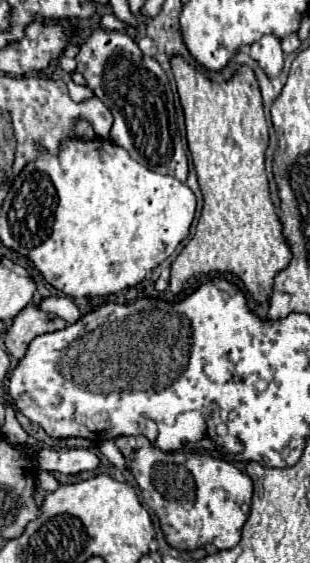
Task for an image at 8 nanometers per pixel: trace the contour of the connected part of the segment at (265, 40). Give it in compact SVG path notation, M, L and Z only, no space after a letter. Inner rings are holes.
M262 36L258 42L252 44L250 56L260 64L260 68L270 76L278 76L284 66L284 50L280 48L280 40L276 36Z

